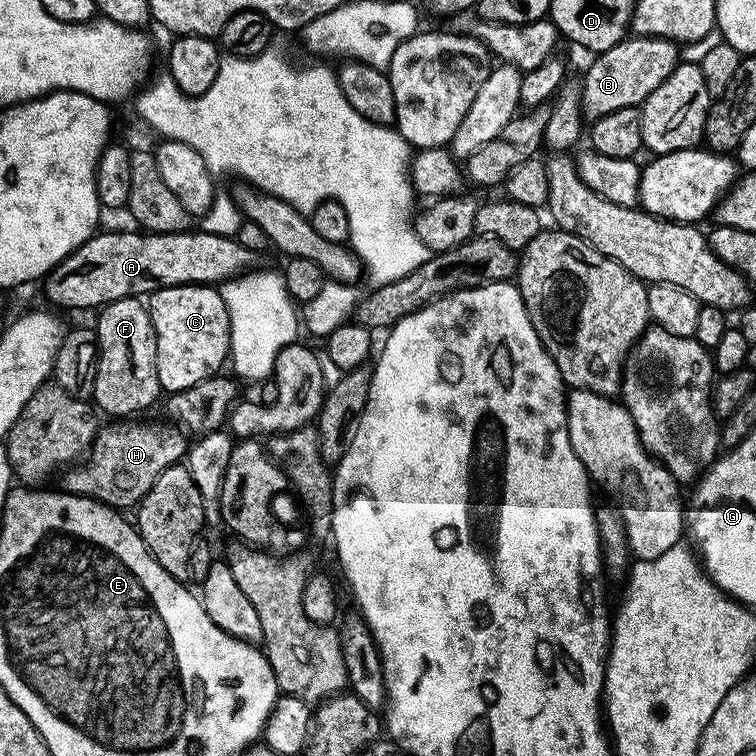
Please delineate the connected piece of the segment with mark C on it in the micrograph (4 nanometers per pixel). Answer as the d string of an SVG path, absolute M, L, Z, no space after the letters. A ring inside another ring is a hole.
M179 284L159 288L147 297L148 313L156 331L156 361L158 382L165 393L185 392L190 386L217 375L229 359L231 346L231 322L226 302L215 287L206 284Z

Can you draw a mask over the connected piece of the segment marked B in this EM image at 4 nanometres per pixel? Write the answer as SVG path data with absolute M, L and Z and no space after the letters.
M637 36L625 38L618 46L599 53L596 60L582 75L582 109L589 121L602 118L614 110L635 108L644 103L646 97L670 76L681 63L677 41L663 40L657 36Z

